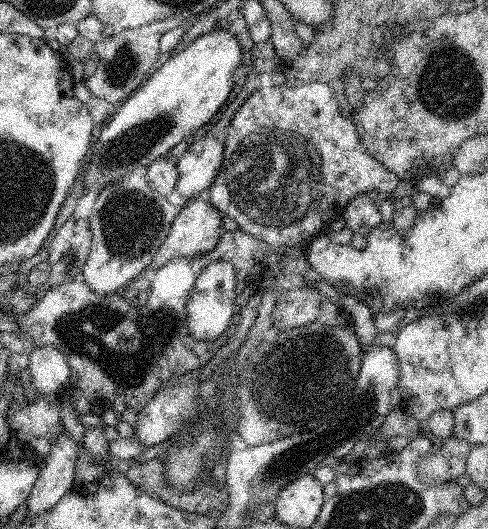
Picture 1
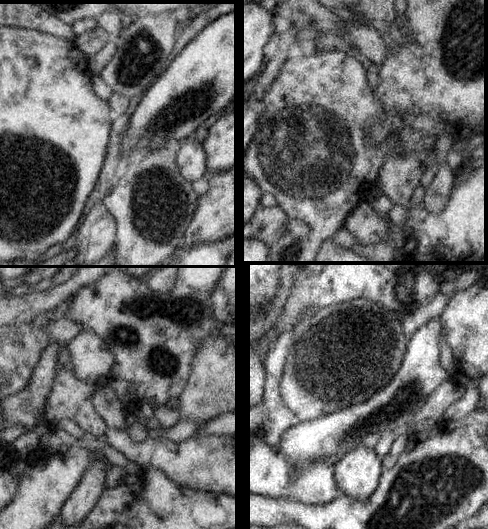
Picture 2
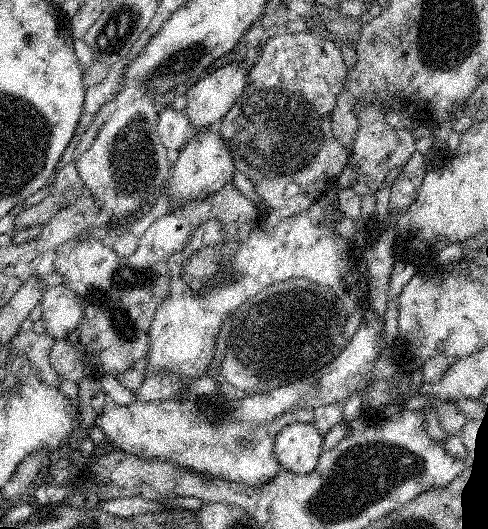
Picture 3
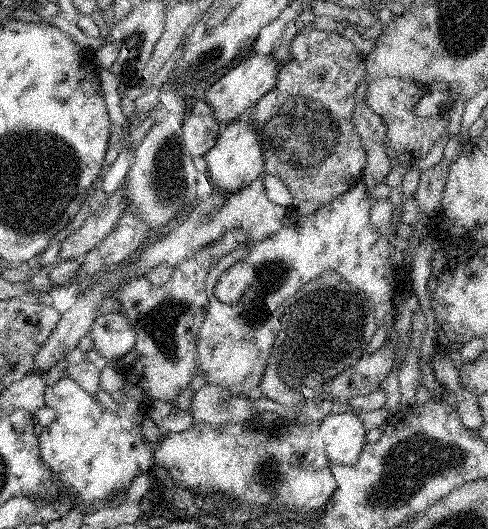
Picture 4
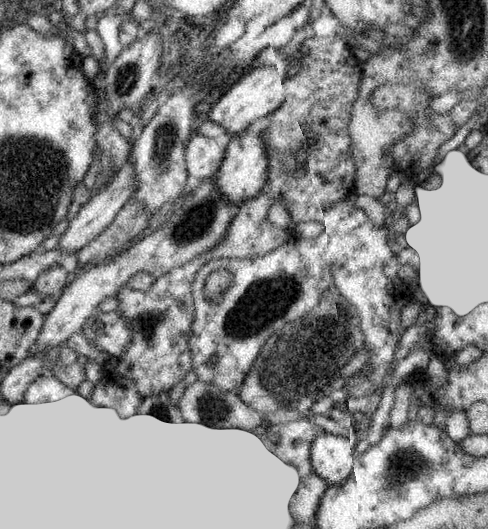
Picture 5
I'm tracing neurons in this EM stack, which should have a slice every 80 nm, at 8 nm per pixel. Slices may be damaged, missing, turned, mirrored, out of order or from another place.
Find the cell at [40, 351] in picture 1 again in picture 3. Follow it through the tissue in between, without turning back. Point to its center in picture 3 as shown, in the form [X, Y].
[62, 310]

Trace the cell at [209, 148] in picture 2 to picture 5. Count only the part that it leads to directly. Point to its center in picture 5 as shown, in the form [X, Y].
[261, 93]

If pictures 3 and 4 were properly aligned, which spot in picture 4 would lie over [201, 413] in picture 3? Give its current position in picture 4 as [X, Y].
[251, 434]

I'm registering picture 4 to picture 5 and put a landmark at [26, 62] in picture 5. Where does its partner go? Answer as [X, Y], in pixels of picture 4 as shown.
[32, 63]

